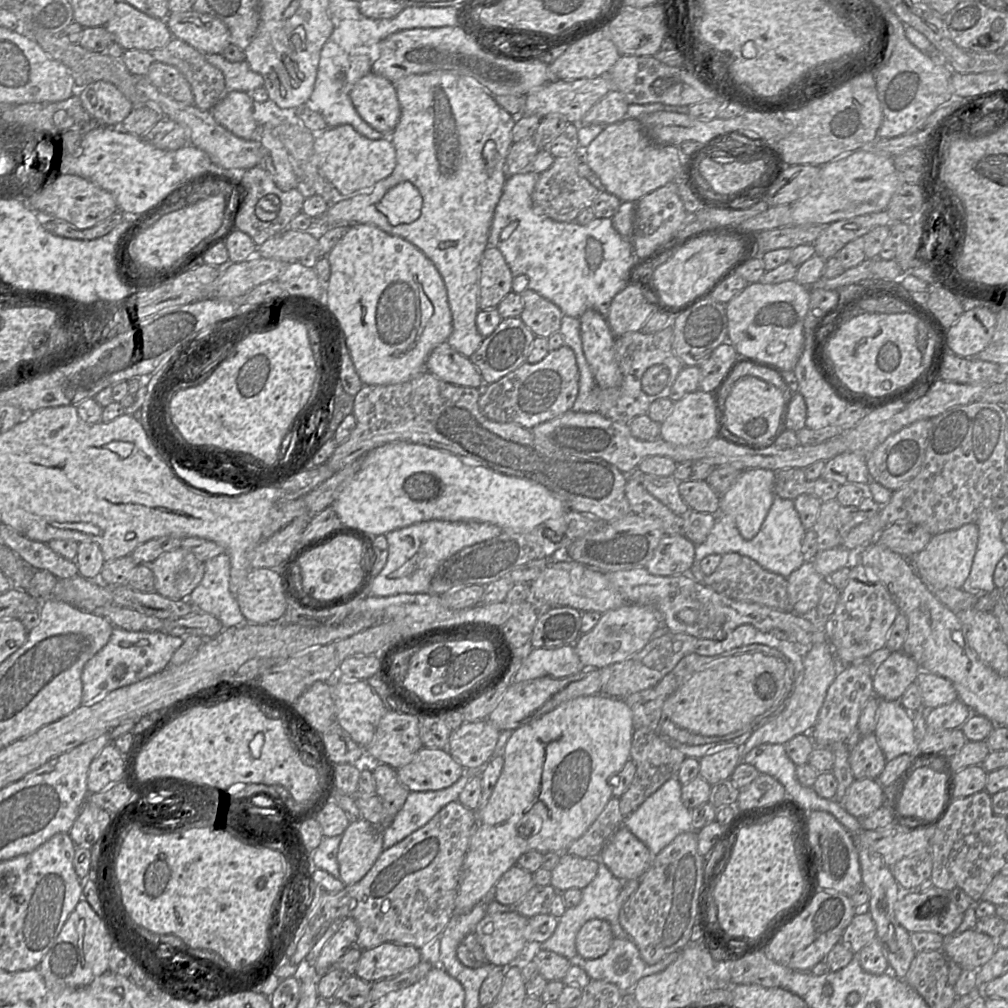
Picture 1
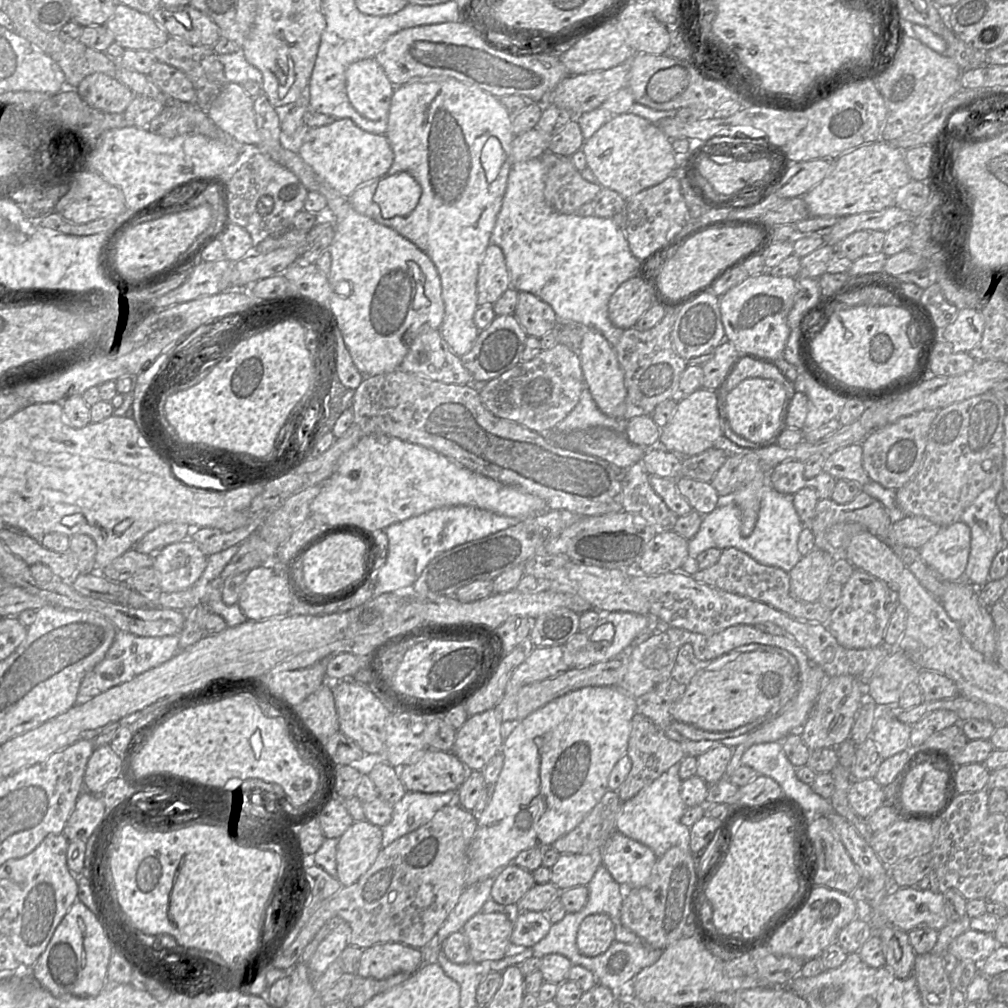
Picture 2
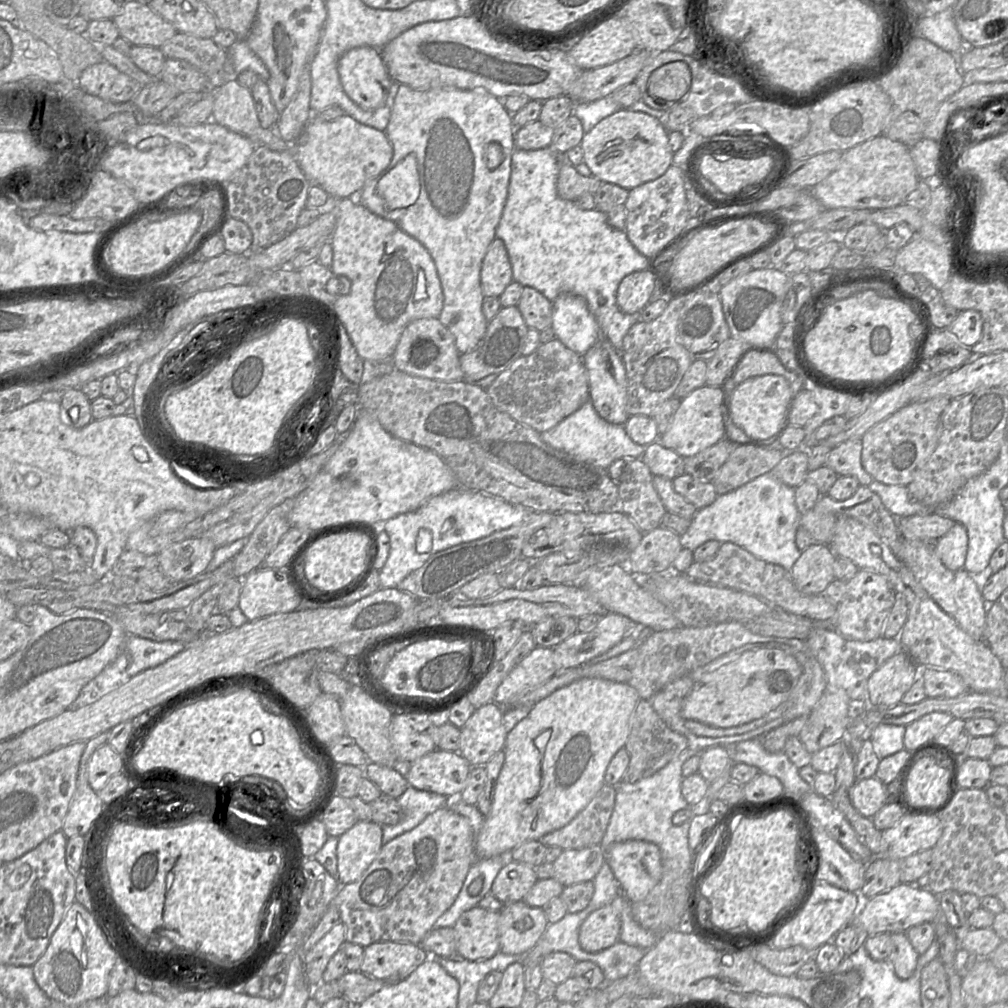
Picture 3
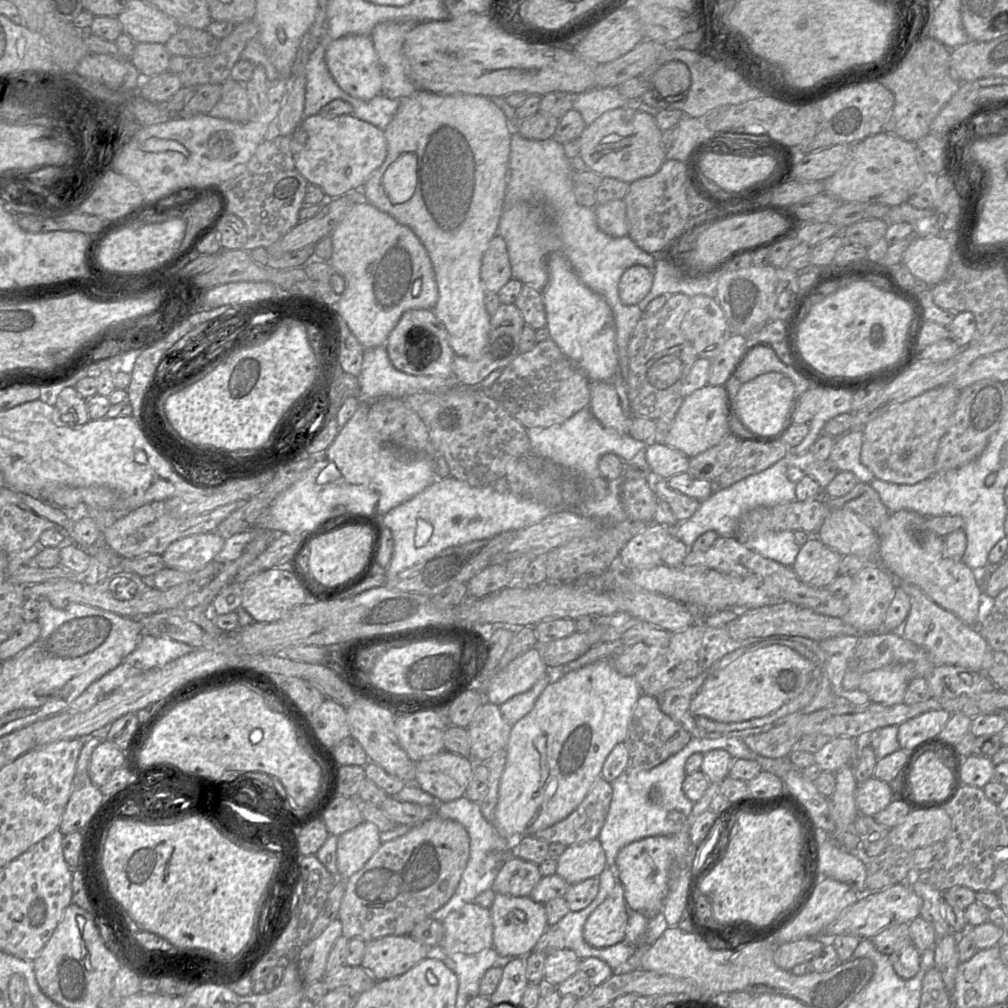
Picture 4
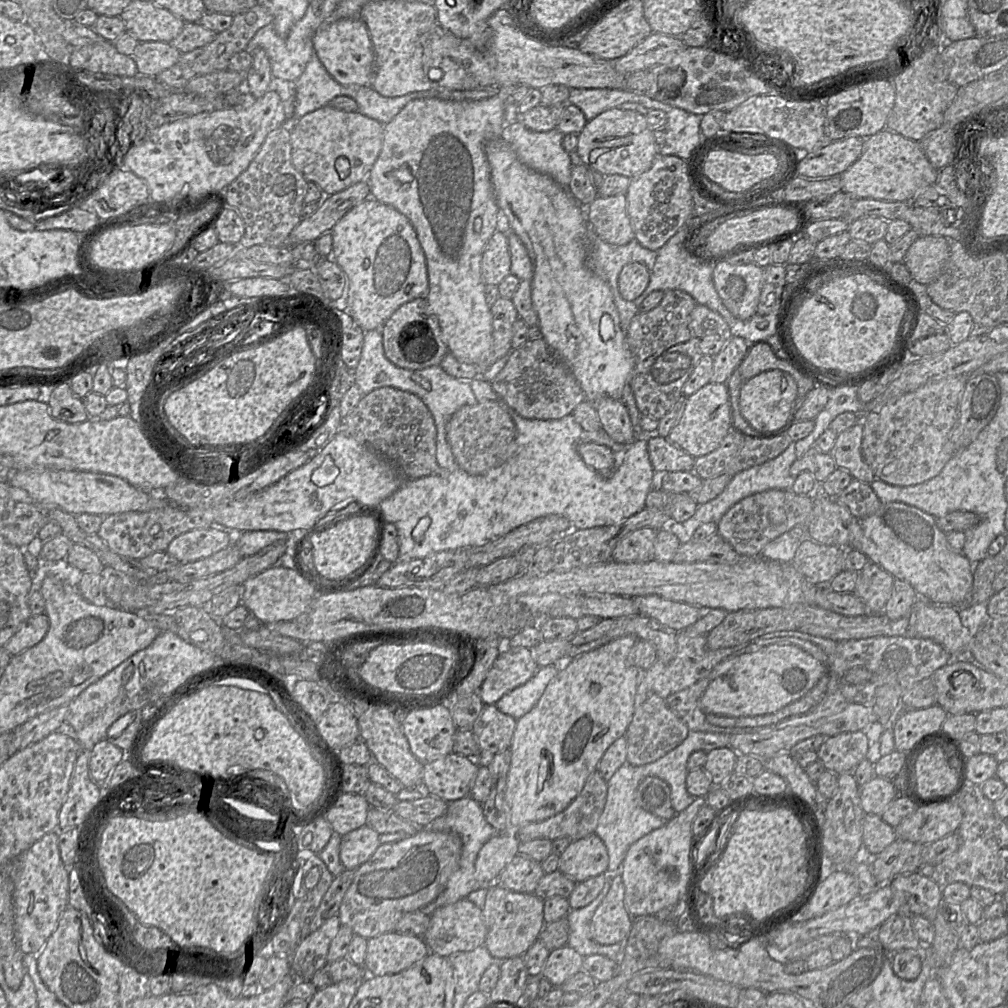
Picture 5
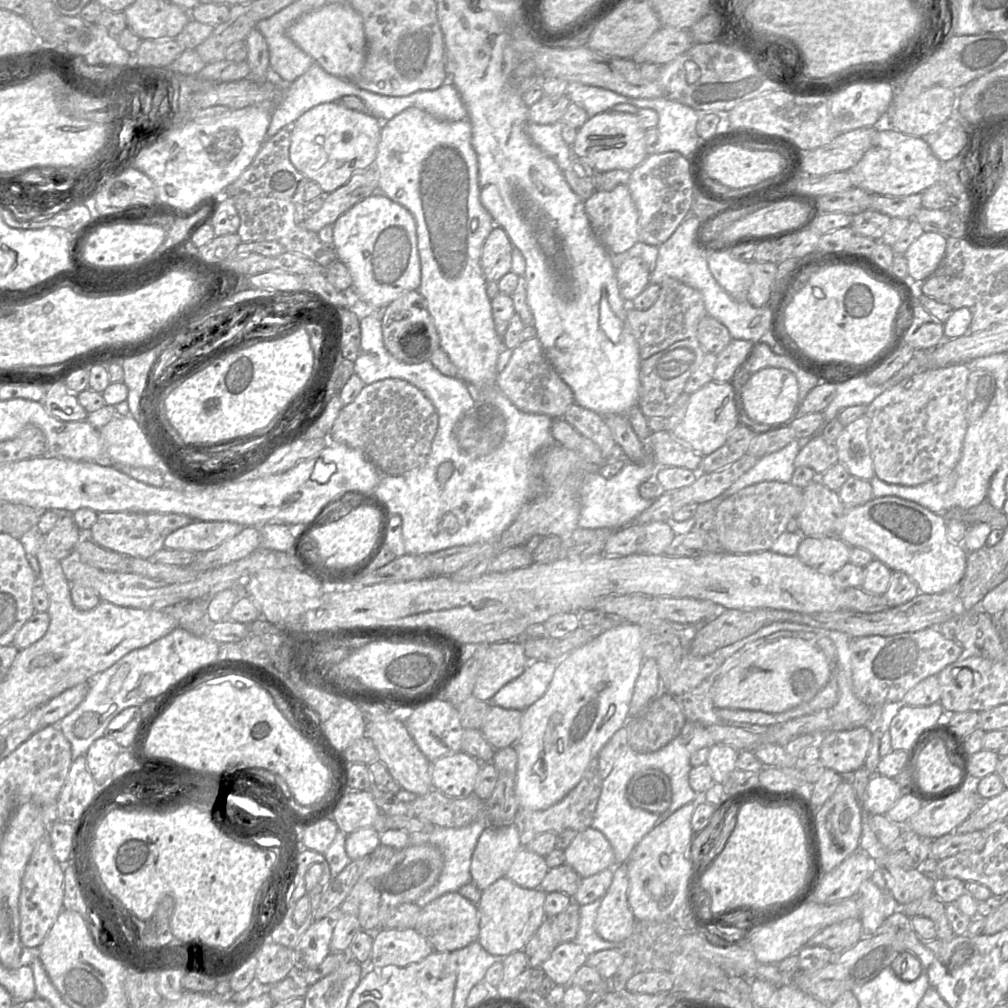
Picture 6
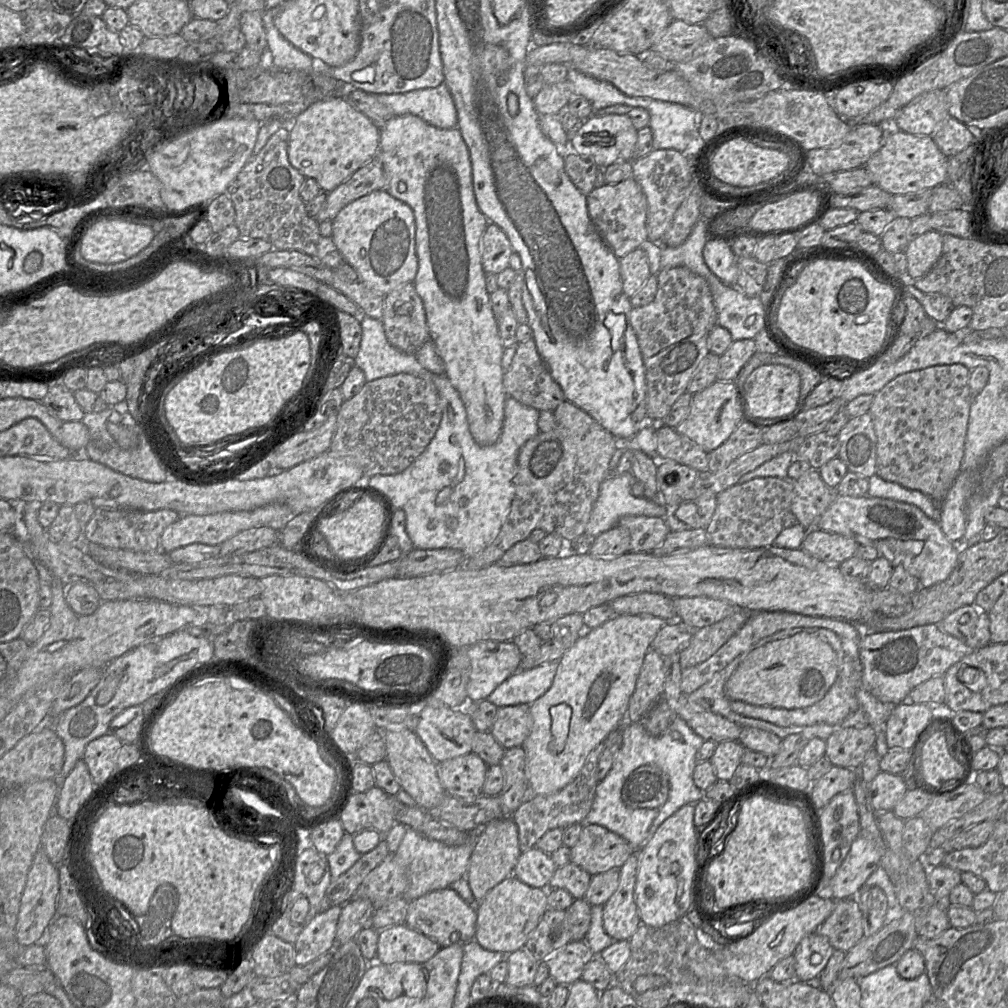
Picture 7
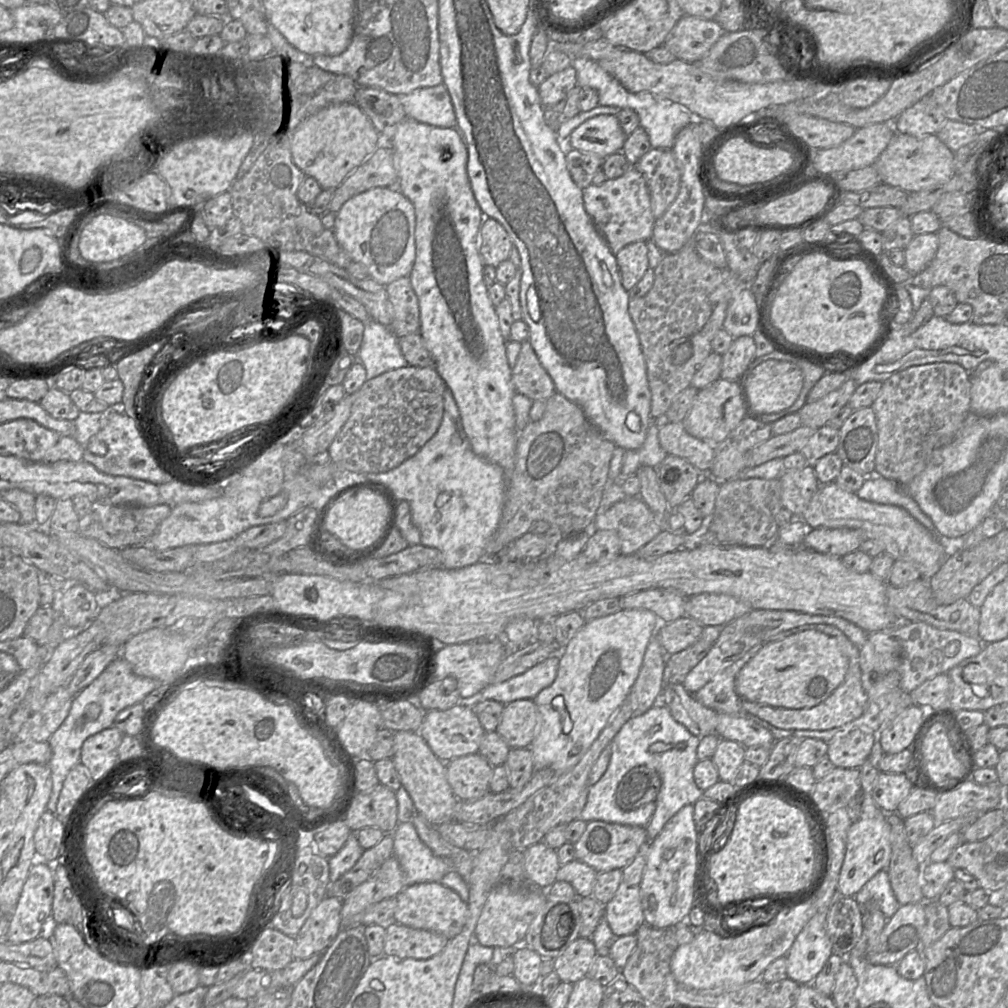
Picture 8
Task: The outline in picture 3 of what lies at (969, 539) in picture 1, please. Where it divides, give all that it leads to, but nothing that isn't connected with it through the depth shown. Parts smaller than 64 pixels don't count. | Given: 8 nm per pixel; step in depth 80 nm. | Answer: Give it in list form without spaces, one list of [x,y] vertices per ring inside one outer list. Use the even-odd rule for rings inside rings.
[[[955,523],[934,542],[934,547],[945,567],[952,571],[963,569],[968,551],[967,529],[962,524]]]

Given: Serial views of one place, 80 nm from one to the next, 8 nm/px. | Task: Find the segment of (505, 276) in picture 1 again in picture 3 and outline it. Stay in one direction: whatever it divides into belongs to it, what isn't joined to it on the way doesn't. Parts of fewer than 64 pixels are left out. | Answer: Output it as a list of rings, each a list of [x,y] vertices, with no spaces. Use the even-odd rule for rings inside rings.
[[[495,238],[483,258],[480,272],[484,297],[497,297],[513,281],[510,259],[504,242]]]

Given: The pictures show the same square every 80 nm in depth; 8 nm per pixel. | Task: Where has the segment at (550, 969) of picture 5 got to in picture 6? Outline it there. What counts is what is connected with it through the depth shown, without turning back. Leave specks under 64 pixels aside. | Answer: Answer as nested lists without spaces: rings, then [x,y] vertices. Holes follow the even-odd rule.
[[[575,942],[560,943],[542,964],[541,969],[555,985],[568,986],[587,959],[588,956],[581,946]]]

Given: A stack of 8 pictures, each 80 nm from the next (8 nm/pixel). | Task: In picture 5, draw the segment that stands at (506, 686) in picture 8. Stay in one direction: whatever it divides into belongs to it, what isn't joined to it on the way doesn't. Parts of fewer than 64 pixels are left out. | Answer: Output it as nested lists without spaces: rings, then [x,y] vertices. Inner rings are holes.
[[[555,665],[539,667],[526,683],[504,694],[495,704],[497,709],[518,720],[537,704],[557,673]]]

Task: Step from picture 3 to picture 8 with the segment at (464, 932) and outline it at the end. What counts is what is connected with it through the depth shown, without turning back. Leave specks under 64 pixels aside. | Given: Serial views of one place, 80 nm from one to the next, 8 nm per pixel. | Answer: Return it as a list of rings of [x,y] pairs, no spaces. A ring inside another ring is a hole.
[[[441,882],[408,885],[396,896],[396,899],[394,922],[411,928],[432,931],[449,940],[462,931],[467,921],[468,903],[463,901],[458,893]]]

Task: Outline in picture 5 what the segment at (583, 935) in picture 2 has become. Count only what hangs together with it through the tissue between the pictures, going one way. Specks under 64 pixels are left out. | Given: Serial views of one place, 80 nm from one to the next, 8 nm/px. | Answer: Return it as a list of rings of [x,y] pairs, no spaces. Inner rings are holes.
[[[620,873],[610,876],[610,890],[590,922],[591,938],[600,945],[623,944],[634,919],[624,904],[625,887]]]

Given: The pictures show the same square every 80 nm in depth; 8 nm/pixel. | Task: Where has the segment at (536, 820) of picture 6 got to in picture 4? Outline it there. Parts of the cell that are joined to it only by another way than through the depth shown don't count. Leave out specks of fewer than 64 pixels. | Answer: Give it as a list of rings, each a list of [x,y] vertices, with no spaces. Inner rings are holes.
[[[599,776],[594,780],[583,801],[569,816],[537,831],[533,836],[548,844],[561,843],[565,846],[598,839],[609,811],[611,798],[611,784]]]

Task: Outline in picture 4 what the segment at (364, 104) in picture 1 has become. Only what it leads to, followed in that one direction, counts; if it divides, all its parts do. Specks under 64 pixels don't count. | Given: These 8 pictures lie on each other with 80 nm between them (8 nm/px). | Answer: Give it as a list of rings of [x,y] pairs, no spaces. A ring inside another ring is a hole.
[[[349,35],[331,41],[325,56],[332,77],[347,94],[362,100],[370,100],[381,94],[382,67],[369,35]]]

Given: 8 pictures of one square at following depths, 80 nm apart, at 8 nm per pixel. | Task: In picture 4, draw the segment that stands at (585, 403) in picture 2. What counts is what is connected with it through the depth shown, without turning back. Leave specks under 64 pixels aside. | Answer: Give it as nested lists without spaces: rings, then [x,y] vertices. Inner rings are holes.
[[[589,406],[581,409],[561,424],[547,428],[528,428],[527,435],[536,453],[584,479],[594,480],[603,477],[599,470],[598,462],[601,456],[607,453],[616,454],[626,463],[626,467],[636,467],[641,470],[653,491],[655,479],[662,479],[652,473],[646,461],[647,443],[636,440],[629,434],[618,433],[613,429],[604,427],[594,417]]]

